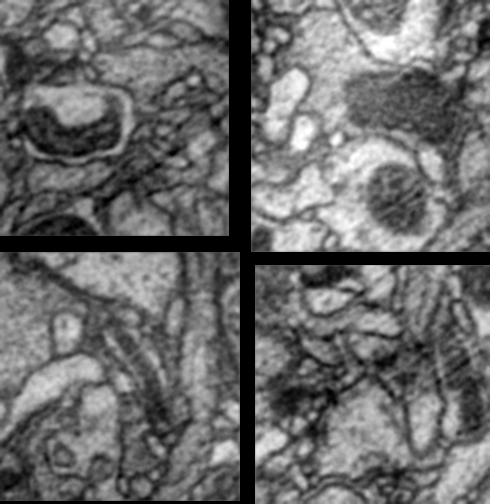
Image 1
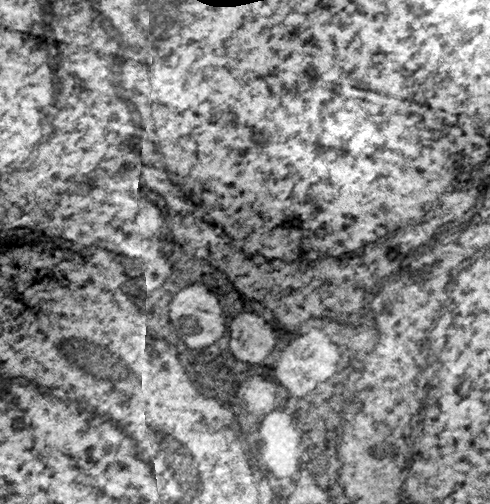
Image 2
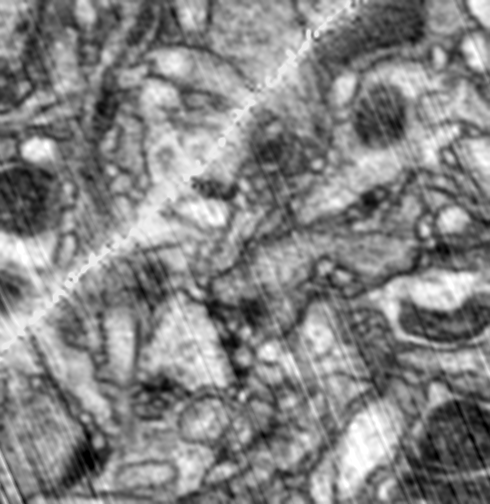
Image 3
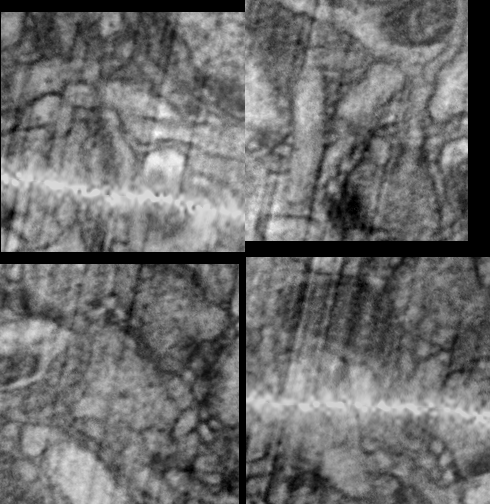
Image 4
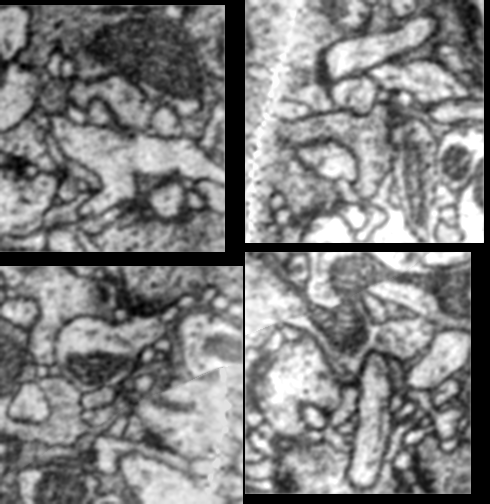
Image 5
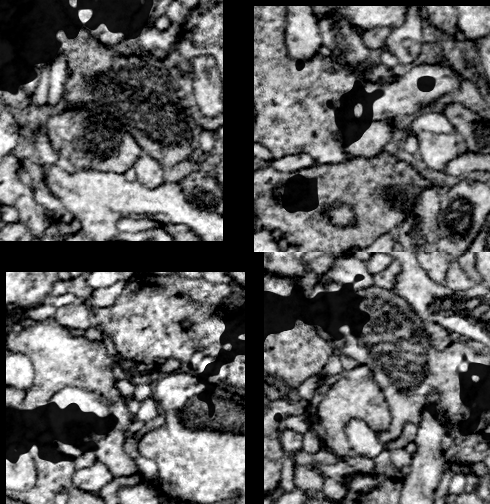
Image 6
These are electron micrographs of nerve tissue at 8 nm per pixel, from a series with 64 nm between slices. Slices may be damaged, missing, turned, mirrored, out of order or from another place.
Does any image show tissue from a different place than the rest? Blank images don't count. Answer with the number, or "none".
2

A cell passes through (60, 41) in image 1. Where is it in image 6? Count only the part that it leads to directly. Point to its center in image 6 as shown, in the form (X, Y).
(74, 316)

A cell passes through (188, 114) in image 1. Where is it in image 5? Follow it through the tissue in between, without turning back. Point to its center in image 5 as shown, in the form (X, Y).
(85, 346)

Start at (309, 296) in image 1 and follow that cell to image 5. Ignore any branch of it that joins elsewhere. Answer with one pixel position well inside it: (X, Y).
(328, 231)

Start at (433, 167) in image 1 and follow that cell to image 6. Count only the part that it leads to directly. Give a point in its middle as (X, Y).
(148, 171)

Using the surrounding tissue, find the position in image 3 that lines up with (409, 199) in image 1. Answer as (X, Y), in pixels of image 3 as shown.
(369, 119)

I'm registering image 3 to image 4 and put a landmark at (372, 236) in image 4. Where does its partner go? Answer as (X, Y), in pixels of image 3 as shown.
(62, 487)

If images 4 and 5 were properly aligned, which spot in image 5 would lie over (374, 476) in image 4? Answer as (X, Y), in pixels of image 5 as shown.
(203, 213)

